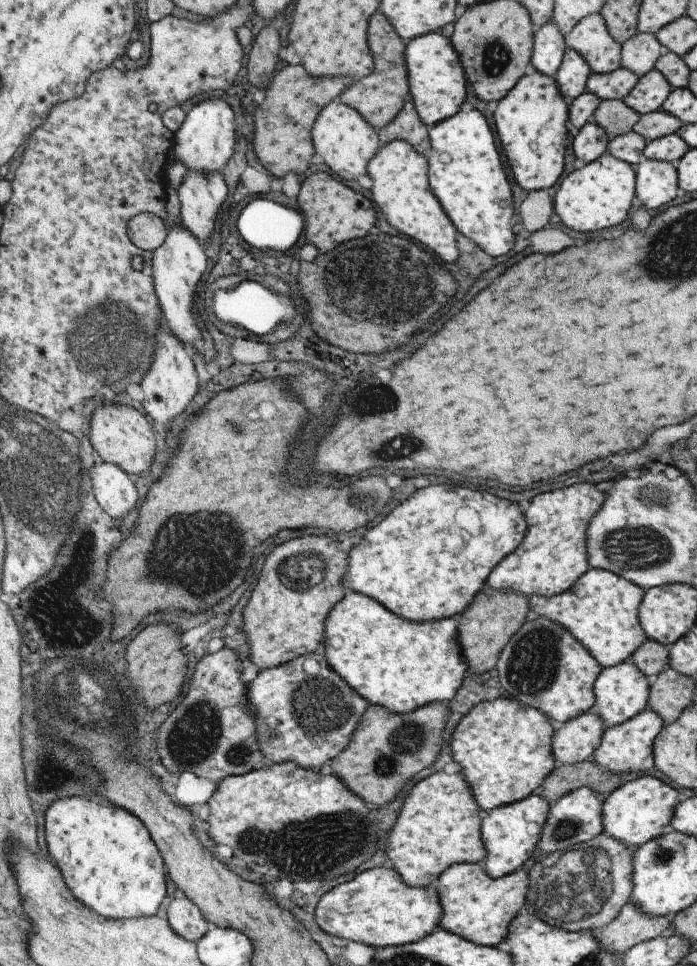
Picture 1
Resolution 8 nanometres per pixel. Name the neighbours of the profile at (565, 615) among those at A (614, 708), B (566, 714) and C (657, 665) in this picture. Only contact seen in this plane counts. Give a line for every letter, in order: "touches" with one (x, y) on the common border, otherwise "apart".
A: touches (615, 664)
B: touches (574, 637)
C: touches (636, 647)

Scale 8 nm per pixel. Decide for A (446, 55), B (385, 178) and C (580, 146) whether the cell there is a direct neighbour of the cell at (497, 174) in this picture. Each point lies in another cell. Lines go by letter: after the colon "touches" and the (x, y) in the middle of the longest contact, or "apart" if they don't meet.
A: touches (443, 119)
B: touches (437, 199)
C: apart

